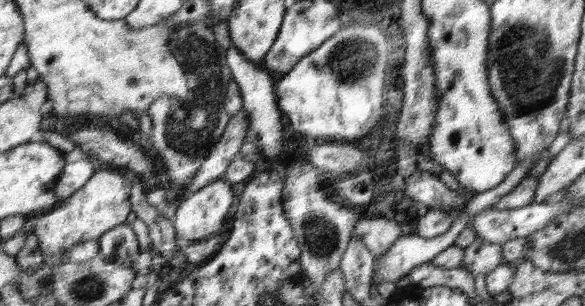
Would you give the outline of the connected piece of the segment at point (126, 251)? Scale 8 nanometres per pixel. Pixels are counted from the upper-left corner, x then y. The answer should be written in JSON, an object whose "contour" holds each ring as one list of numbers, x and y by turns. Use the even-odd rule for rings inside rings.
{"contour":[[122,224,98,239,98,252,107,260,134,266,140,256,140,244,130,225]]}

